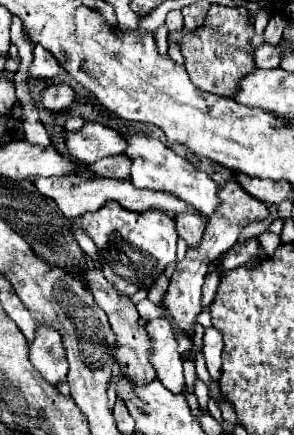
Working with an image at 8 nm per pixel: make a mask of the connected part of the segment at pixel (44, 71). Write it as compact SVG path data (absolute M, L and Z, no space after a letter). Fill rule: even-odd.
M36 45L34 49L34 61L28 69L28 75L38 79L38 77L46 77L46 79L54 79L58 75L62 75L62 65L42 47L42 45Z

